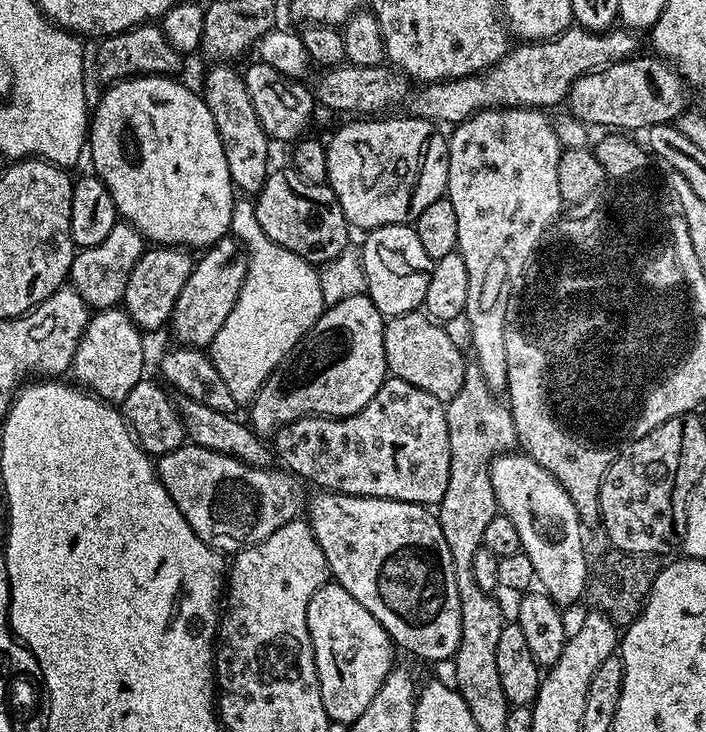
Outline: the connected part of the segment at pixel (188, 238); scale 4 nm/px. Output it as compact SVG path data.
M130 76L127 80L109 83L94 105L90 116L90 156L92 152L91 171L103 182L110 198L114 198L117 217L121 221L132 224L140 231L145 241L156 246L183 246L188 250L207 250L219 240L229 235L232 227L232 202L234 185L230 178L230 170L226 166L226 154L222 150L222 142L218 138L218 130L214 126L214 118L210 118L210 110L206 106L203 95L171 76Z

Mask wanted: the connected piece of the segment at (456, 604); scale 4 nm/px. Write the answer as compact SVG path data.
M327 490L315 494L313 500L311 497L307 501L306 519L314 530L314 538L318 538L318 546L322 546L322 554L326 554L331 579L378 618L397 649L405 648L420 660L451 661L462 638L462 610L454 562L450 558L450 546L446 546L446 534L442 534L439 515L431 507L414 502L347 496Z

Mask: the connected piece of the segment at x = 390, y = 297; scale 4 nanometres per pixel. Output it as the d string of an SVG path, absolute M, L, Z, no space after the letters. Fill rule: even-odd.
M387 224L371 229L360 248L364 273L368 283L368 295L386 318L415 312L426 298L426 286L430 286L430 274L434 261L422 242L418 242L415 227L407 224Z

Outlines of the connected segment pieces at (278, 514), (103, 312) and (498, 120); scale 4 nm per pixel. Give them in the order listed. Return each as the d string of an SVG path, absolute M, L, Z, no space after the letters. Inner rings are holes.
M185 442L159 457L155 466L162 486L166 486L166 494L170 494L182 518L186 518L190 530L194 530L194 534L198 534L204 544L209 544L221 554L235 554L241 548L249 548L270 538L274 530L286 526L286 522L301 515L302 505L306 500L306 496L300 493L301 481L287 471L272 472L268 468L255 468L238 458L206 450L191 442Z
M123 307L99 309L89 319L72 359L70 376L81 389L109 402L123 402L138 381L145 379L144 340Z
M489 108L455 125L451 132L447 137L446 198L454 206L454 214L458 218L456 246L462 262L466 262L466 278L470 278L463 319L468 320L468 328L472 331L472 348L476 351L475 367L479 368L486 386L490 386L492 392L504 394L508 391L508 303L521 287L529 271L528 264L530 268L544 236L562 215L562 201L558 190L558 162L562 151L560 139L549 113L538 108Z

